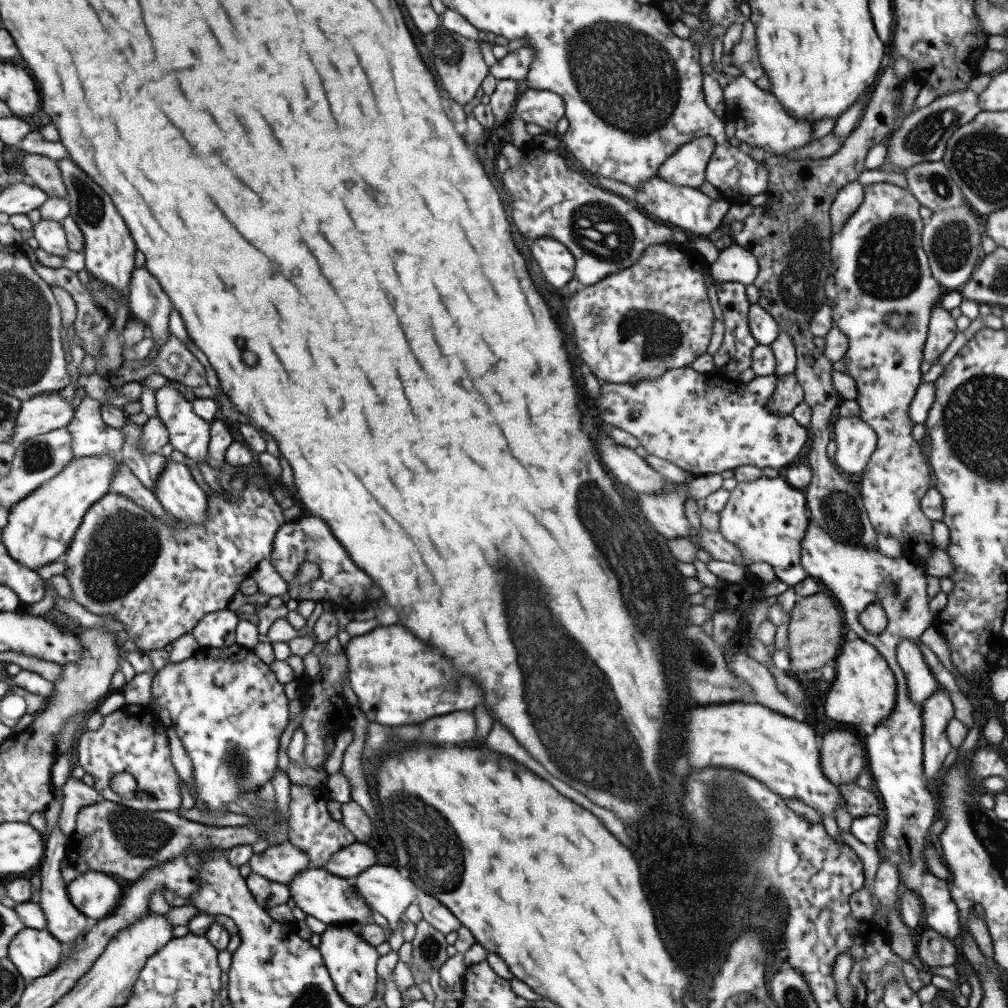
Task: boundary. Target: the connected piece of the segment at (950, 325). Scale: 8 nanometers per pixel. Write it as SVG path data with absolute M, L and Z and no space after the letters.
M937 304L931 308L928 320L926 339L922 349L922 360L932 365L955 336L955 319L948 310Z

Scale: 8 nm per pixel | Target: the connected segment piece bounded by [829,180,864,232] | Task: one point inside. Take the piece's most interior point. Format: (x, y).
(848, 198)

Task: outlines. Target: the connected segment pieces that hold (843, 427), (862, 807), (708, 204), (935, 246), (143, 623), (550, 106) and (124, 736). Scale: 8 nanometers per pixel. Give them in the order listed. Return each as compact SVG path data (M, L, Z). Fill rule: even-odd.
M839 417L833 424L836 450L831 459L846 476L862 472L875 450L876 434L859 417Z
M855 783L840 784L837 789L845 801L846 811L852 818L880 815L882 806L876 792L861 788Z
M657 174L645 179L645 181L633 187L633 190L635 190L635 197L632 203L635 206L641 206L645 212L655 214L659 220L667 220L667 222L683 228L683 231L689 236L712 238L730 208L730 205L723 198L712 200L701 193L699 189L669 183Z
M967 204L958 208L937 211L923 222L921 246L928 260L931 276L945 288L958 290L965 284L982 256L981 234L982 218L969 209Z
M247 483L243 490L239 492L239 496L235 498L225 498L223 494L211 491L211 495L207 496L207 511L205 511L205 521L197 525L187 525L187 523L175 520L175 523L165 523L163 519L151 516L149 511L145 511L143 507L135 505L129 497L119 493L107 493L101 496L97 502L94 502L86 510L83 515L77 530L74 532L73 538L69 543L67 551L64 552L61 561L65 564L64 579L68 583L68 588L71 590L71 599L77 604L81 604L83 608L93 614L103 617L110 615L115 621L123 624L123 629L127 633L127 638L139 648L139 650L159 650L165 644L170 644L177 640L181 635L190 633L195 627L195 624L210 613L221 611L228 608L229 599L240 588L240 583L250 577L251 572L257 567L261 560L270 558L271 550L273 549L273 536L279 526L285 521L281 515L282 508L275 501L272 495L271 487L261 485L259 483Z
M525 89L516 99L511 112L523 122L537 124L545 132L555 129L559 118L564 116L562 99L548 90Z
M149 704L123 705L103 715L102 724L97 730L83 730L77 736L72 746L73 753L77 754L76 764L92 776L92 787L101 799L140 811L175 812L181 802L180 776L175 772L170 759L166 729ZM121 772L131 774L137 786L127 800L123 800L109 787L111 778Z

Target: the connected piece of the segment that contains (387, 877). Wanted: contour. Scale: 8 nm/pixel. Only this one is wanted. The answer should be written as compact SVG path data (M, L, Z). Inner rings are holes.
M371 865L349 879L349 882L372 911L386 918L391 931L397 928L403 911L417 900L419 893L409 877L403 878L389 865Z

